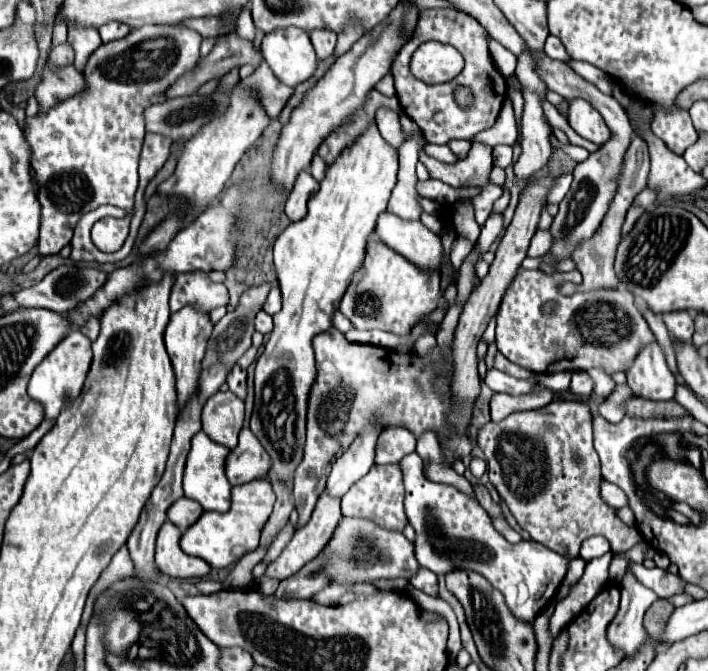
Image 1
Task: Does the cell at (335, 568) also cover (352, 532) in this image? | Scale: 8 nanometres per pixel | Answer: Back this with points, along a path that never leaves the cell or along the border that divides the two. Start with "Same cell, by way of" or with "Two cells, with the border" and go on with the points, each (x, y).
Same cell, by way of (346, 549)

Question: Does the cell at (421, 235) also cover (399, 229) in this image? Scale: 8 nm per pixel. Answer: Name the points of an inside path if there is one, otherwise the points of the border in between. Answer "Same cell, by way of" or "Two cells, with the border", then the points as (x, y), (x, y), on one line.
Same cell, by way of (410, 230)

